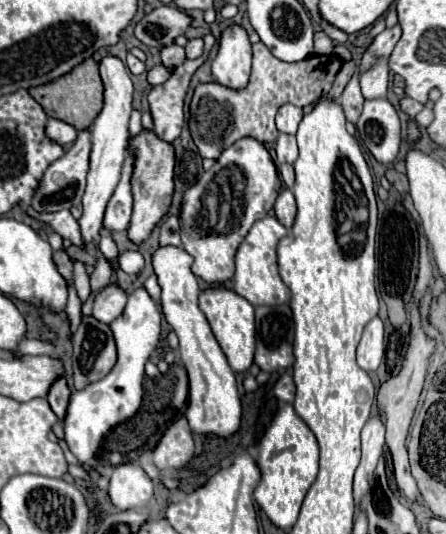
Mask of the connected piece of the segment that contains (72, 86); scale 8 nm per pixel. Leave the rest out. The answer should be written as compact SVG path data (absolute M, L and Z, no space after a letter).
M89 58L77 68L73 68L67 76L61 76L59 80L53 80L43 86L29 88L29 94L41 104L47 116L63 120L77 130L89 130L91 120L95 120L103 106L103 80L99 76L99 62L95 58Z

